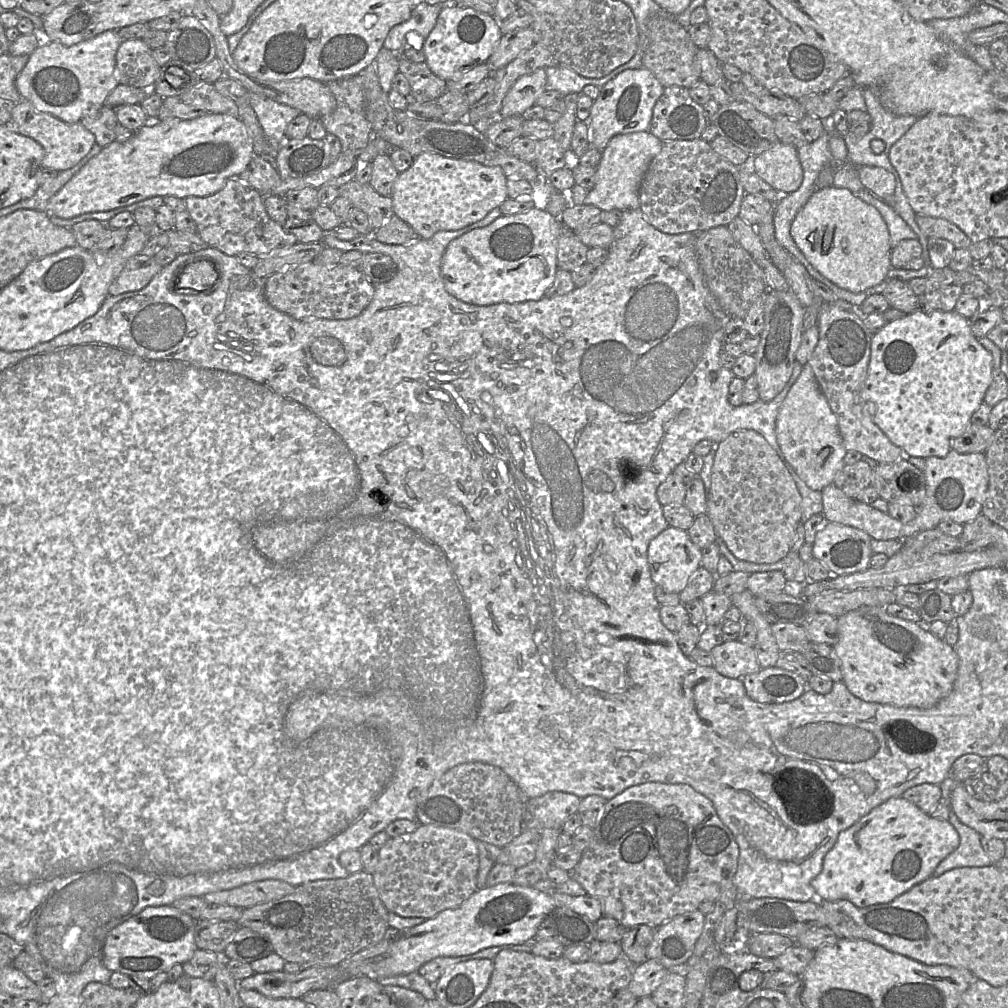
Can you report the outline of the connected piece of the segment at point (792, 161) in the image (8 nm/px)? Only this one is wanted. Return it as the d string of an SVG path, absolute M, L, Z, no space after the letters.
M779 144L754 158L754 169L762 180L787 194L796 191L803 181L803 169L798 150Z

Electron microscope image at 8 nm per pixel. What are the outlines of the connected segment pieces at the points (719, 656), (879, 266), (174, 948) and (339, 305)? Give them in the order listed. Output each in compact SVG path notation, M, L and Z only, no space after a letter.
M738 640L724 641L710 652L713 667L721 675L741 679L762 669L754 648Z
M835 186L815 190L795 216L791 236L811 265L838 287L864 292L881 283L892 268L890 236L881 214L851 191Z
M172 905L146 907L107 934L101 946L102 962L112 972L121 972L129 977L151 979L158 973L167 972L175 964L183 964L192 957L197 949L195 941L196 923L196 919Z
M315 261L295 264L268 277L264 282L267 302L294 319L345 320L360 315L370 304L375 285L360 269L324 266Z

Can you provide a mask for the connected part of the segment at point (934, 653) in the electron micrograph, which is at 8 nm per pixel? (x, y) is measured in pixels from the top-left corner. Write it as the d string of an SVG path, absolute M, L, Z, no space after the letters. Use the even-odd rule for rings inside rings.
M860 606L837 618L838 642L833 646L841 661L842 682L867 702L927 709L953 689L959 657L953 646L917 623L891 616L883 606Z

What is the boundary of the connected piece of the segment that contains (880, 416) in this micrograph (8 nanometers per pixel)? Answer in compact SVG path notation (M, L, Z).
M919 309L913 313L905 314L902 318L887 322L881 329L876 331L871 339L871 353L867 369L867 376L861 388L861 398L864 402L873 402L876 412L873 422L885 433L889 440L898 446L906 457L931 456L943 458L951 450L953 439L961 436L971 424L971 416L983 403L985 393L992 380L992 355L987 351L973 335L969 319L957 312L933 310L931 312Z

